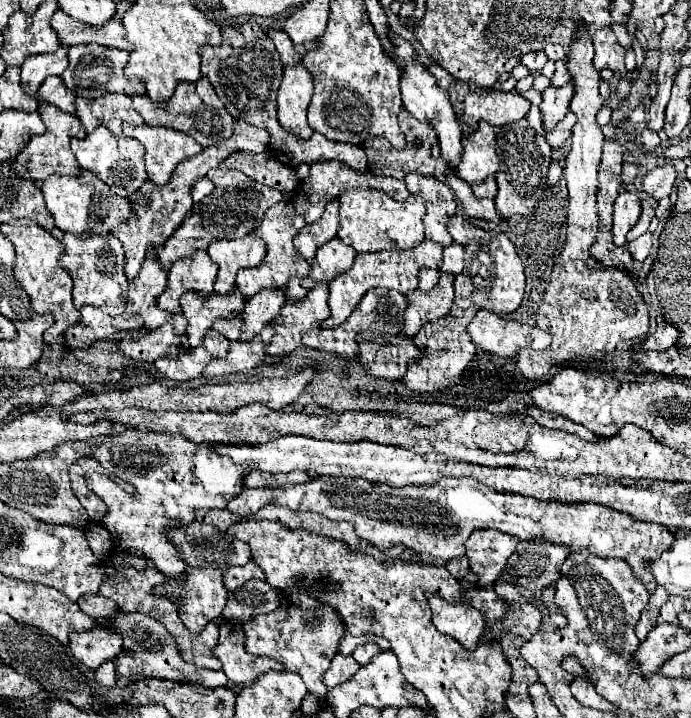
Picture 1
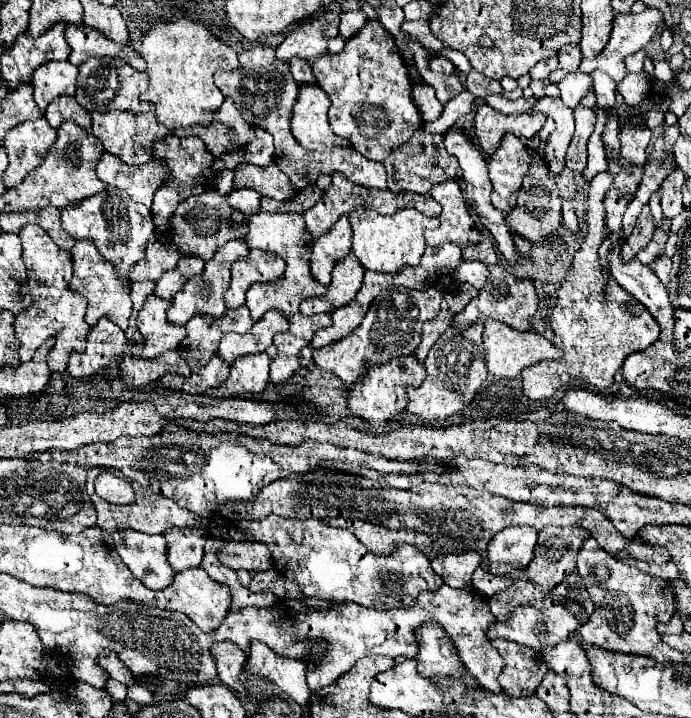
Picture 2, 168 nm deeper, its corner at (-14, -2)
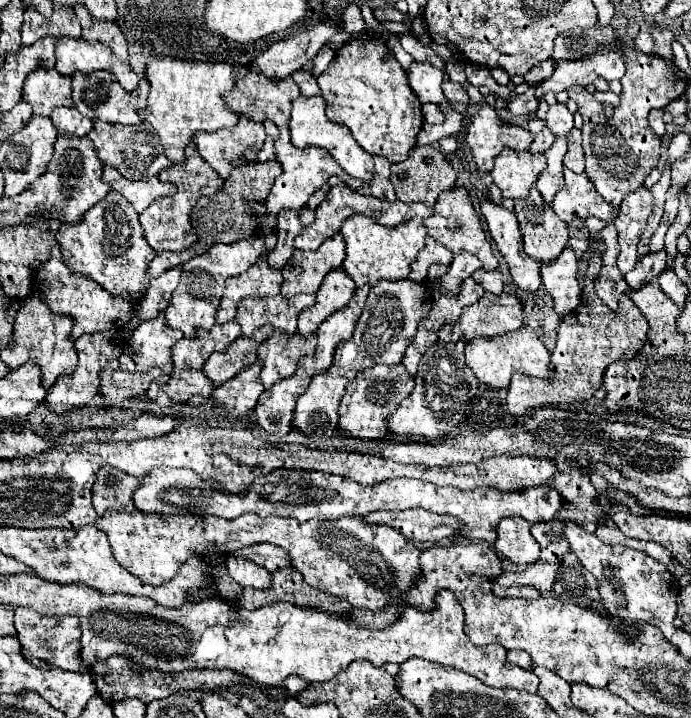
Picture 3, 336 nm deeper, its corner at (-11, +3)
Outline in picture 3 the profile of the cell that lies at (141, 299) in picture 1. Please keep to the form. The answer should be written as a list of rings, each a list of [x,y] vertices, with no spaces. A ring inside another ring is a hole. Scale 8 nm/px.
[[[159,312],[157,318],[139,324],[123,352],[133,359],[139,372],[147,372],[153,366],[163,368],[163,372],[171,372],[171,348],[181,338],[183,332],[173,330],[163,320],[163,312]]]

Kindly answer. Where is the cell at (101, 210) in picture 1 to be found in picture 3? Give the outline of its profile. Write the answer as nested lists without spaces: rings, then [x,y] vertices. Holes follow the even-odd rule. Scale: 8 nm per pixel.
[[[111,190],[99,204],[95,204],[95,208],[87,210],[77,224],[61,222],[57,242],[63,248],[67,266],[73,272],[95,280],[107,292],[119,294],[127,302],[137,302],[139,294],[149,288],[145,270],[147,264],[155,258],[155,250],[147,244],[139,224],[139,214],[123,194]]]

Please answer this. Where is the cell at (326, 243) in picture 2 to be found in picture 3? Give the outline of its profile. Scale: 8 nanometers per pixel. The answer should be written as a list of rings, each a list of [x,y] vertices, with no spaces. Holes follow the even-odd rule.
[[[339,232],[327,238],[317,250],[293,250],[293,256],[287,260],[283,268],[285,282],[281,294],[289,298],[299,292],[317,292],[325,274],[341,266],[343,260],[345,244]]]

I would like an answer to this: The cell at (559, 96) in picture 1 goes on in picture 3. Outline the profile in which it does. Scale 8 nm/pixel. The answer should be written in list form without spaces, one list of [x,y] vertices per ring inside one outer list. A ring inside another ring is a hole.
[[[555,136],[555,142],[545,150],[547,168],[537,178],[537,190],[543,194],[543,200],[551,204],[555,192],[563,188],[563,156],[567,152],[567,136]]]

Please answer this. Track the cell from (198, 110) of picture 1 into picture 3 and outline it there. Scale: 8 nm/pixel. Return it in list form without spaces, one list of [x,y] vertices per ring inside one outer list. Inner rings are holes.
[[[239,116],[237,126],[221,128],[217,132],[197,132],[193,142],[207,164],[211,164],[219,176],[227,178],[233,168],[257,160],[257,150],[265,142],[265,130],[261,122],[253,122]]]

